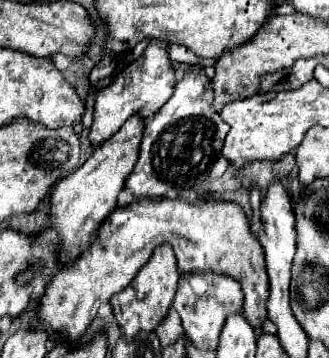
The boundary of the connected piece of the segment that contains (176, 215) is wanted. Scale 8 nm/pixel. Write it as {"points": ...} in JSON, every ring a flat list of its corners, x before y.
{"points":[[139,199,127,207,117,207,97,229,97,237,89,249,85,249,67,267,61,267,47,283,47,291,39,307,39,319,55,331,65,329,71,339,79,339,97,317,99,305,107,303,111,295,123,291,161,243,169,243,173,247,181,273,213,271,239,281,245,295,243,315,255,331,261,329,267,319,269,299,265,255,257,237,249,229,243,209,229,201,189,203,181,199]]}

